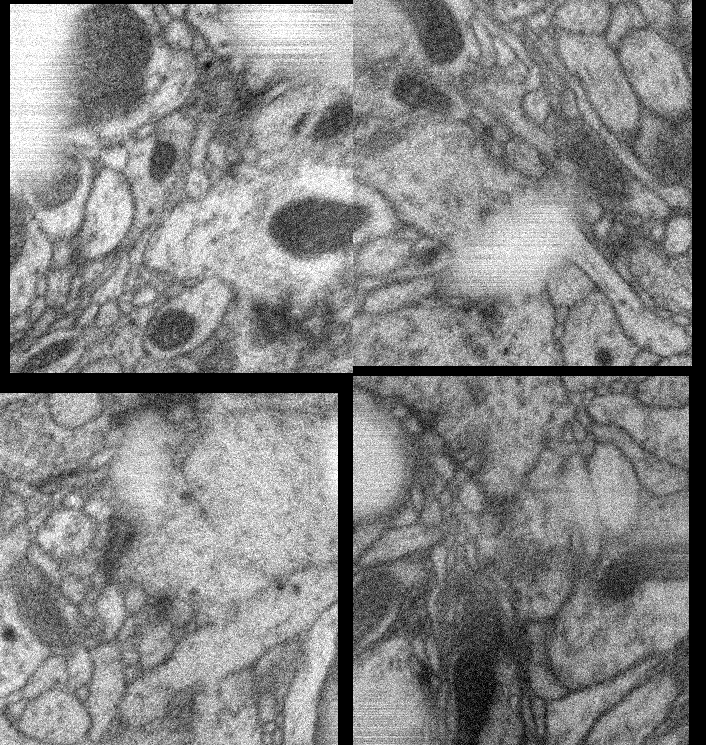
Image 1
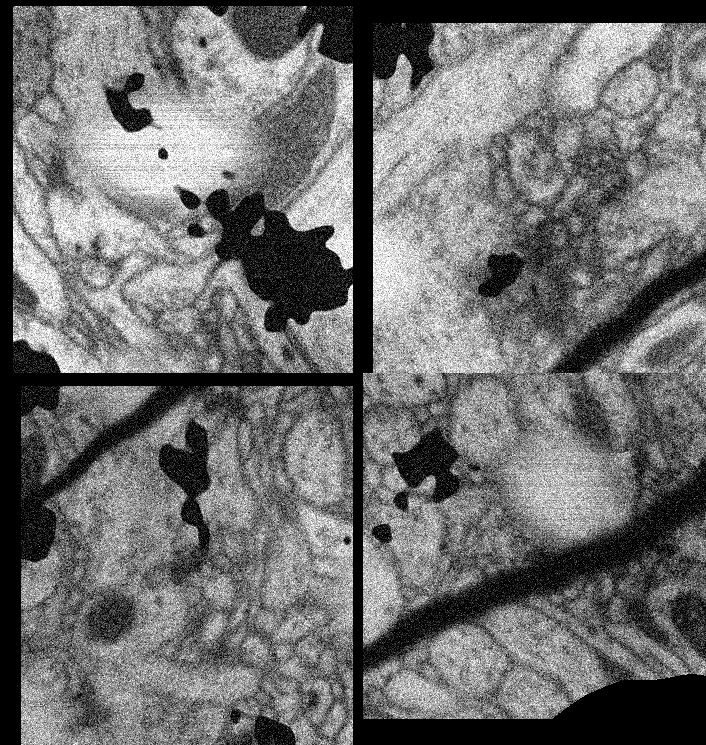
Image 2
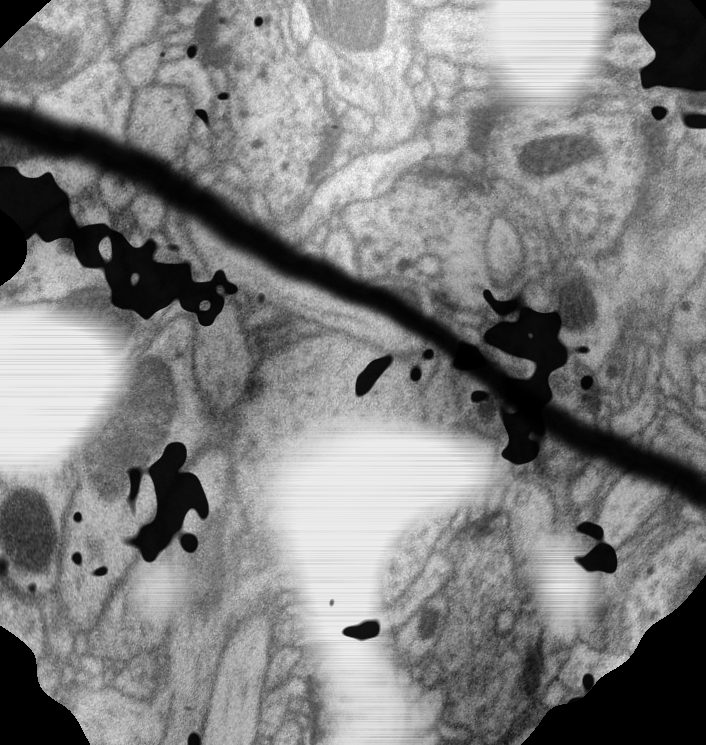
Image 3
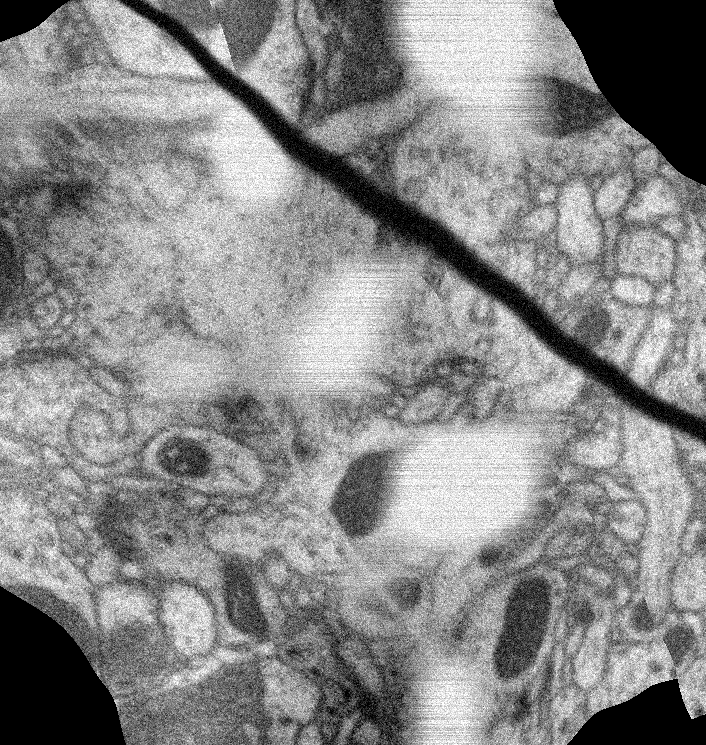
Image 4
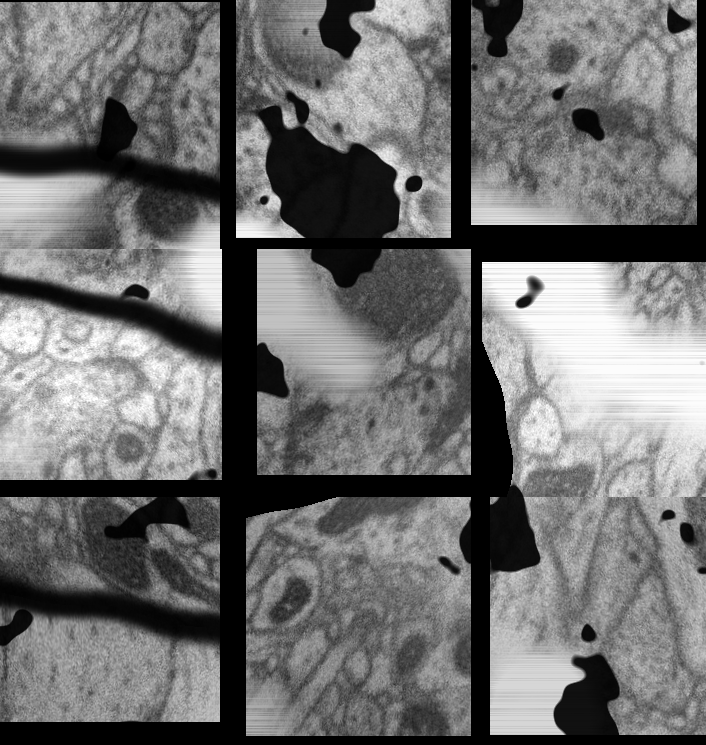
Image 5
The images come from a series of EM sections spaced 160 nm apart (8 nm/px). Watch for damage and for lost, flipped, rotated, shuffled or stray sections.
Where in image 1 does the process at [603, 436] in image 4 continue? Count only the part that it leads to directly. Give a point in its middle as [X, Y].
[662, 336]

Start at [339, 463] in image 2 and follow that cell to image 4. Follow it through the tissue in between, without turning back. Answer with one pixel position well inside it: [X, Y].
[186, 618]

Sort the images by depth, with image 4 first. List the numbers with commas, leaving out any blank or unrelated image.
4, 1, 2, 3, 5

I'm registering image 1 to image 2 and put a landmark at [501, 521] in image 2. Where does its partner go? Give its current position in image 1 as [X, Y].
[643, 282]

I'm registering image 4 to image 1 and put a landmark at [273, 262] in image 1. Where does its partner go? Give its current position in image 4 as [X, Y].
[330, 486]

